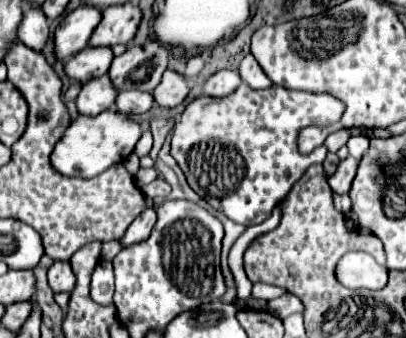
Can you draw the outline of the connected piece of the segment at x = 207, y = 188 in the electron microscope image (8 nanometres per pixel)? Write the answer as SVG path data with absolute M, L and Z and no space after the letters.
M241 83L237 91L225 97L201 95L193 99L175 123L171 139L171 155L187 177L189 187L215 209L223 211L231 221L241 225L255 225L269 219L273 207L289 193L293 183L301 179L309 165L321 163L327 155L322 145L309 155L297 151L297 133L307 125L331 125L341 119L345 103L333 99L329 93L293 91L279 85L271 85L265 91L253 91L247 83Z

